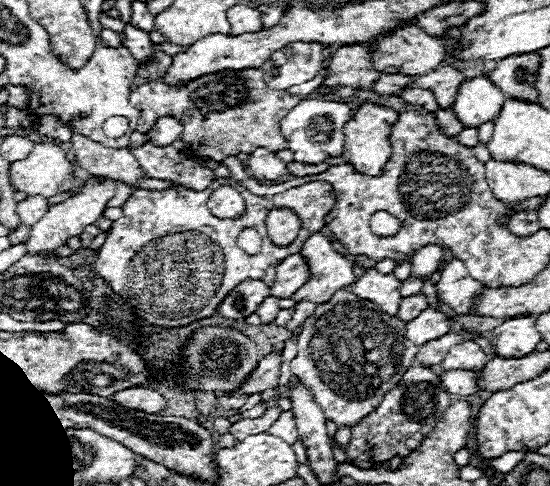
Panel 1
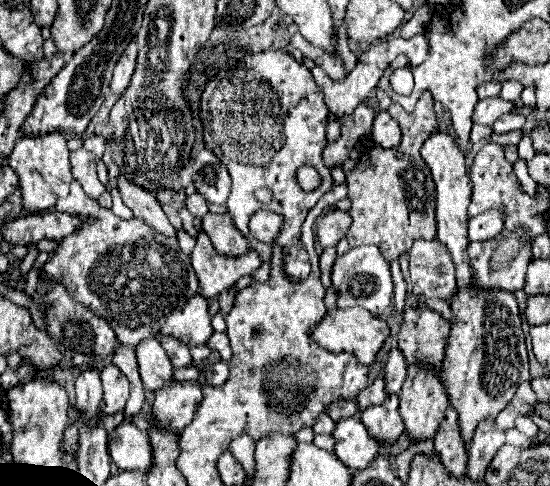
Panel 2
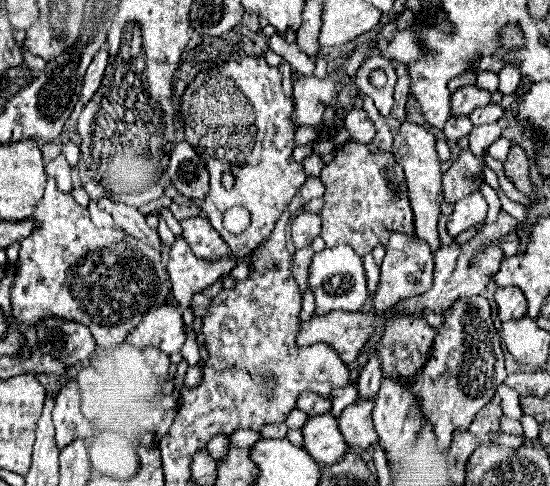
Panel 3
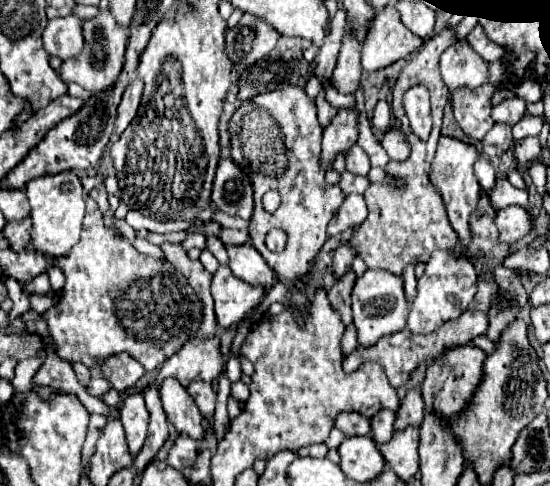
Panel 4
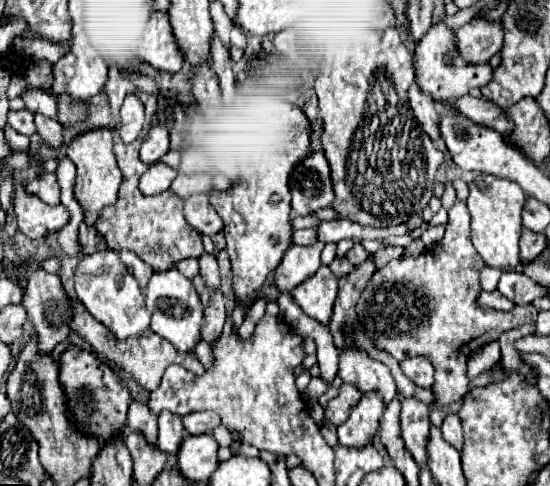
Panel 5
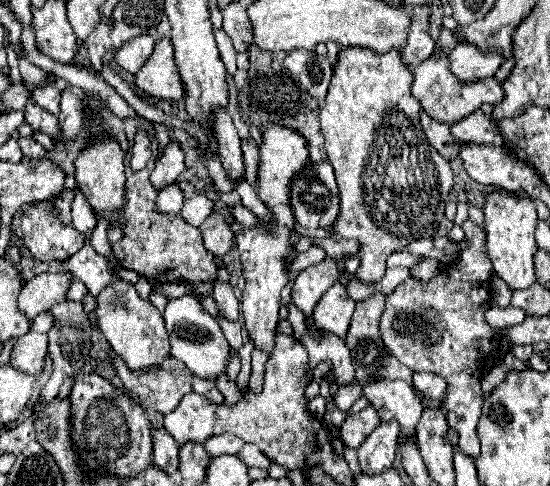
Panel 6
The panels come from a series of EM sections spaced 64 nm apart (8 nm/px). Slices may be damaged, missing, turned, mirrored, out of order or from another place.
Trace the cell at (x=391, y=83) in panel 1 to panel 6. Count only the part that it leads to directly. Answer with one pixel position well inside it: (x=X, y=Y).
(x=164, y=448)

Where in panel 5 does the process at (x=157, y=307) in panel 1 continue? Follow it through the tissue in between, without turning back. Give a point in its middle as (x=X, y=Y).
(x=257, y=232)

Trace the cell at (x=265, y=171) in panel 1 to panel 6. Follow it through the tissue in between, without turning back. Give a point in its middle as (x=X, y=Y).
(x=228, y=306)

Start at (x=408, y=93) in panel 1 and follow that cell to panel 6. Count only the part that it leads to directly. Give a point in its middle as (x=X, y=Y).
(x=192, y=460)

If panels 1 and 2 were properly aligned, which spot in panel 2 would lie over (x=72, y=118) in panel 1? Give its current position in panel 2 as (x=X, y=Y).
(x=417, y=42)

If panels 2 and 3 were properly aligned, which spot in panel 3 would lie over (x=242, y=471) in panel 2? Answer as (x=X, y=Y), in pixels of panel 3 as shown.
(x=221, y=470)

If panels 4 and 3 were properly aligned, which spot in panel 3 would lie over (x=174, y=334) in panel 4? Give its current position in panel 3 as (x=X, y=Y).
(x=131, y=309)

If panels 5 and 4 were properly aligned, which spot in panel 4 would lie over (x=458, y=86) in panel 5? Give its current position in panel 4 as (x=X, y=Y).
(x=91, y=86)

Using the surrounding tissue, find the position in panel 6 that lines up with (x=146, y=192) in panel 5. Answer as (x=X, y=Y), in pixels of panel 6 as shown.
(x=158, y=217)

